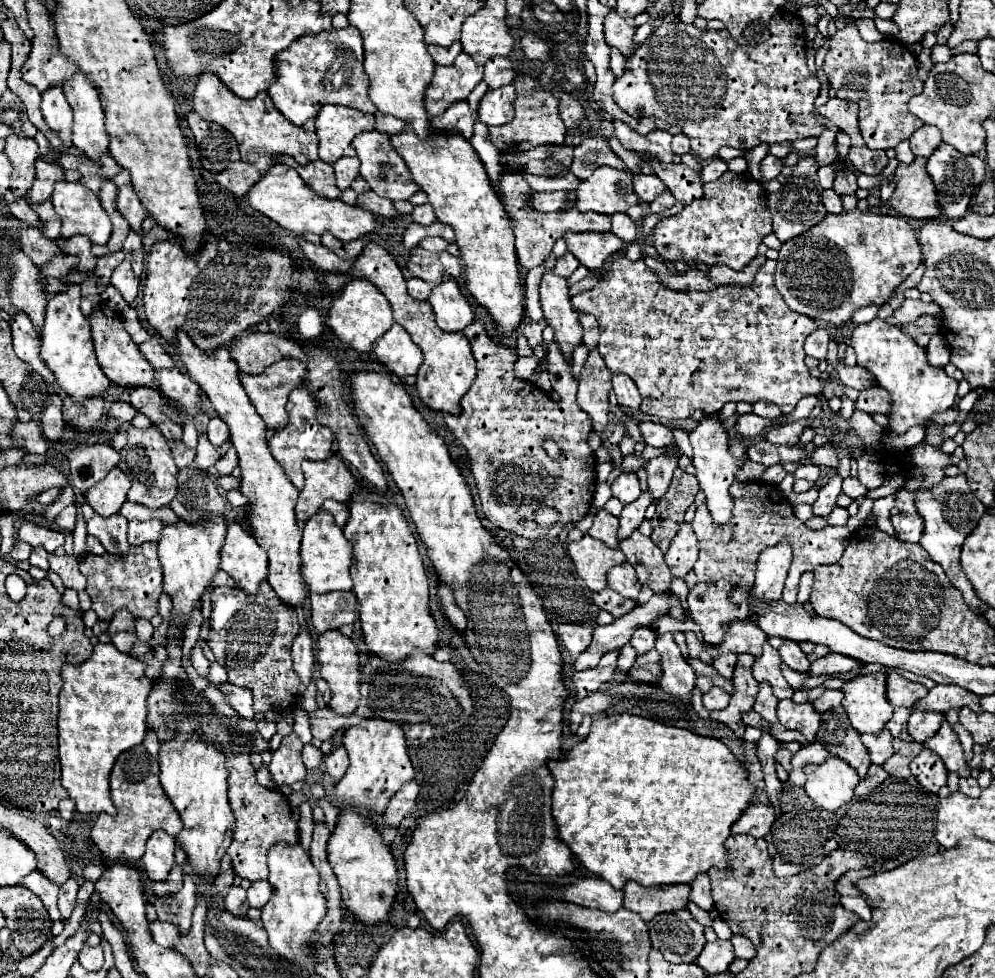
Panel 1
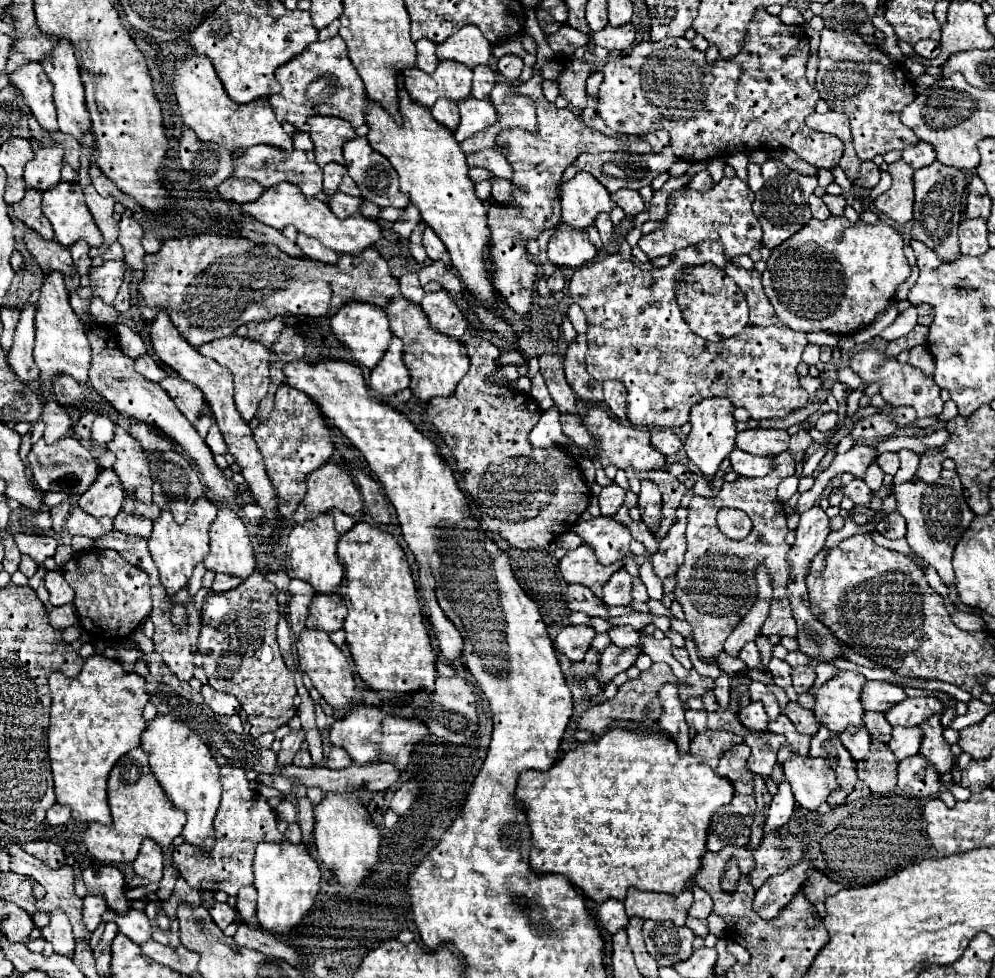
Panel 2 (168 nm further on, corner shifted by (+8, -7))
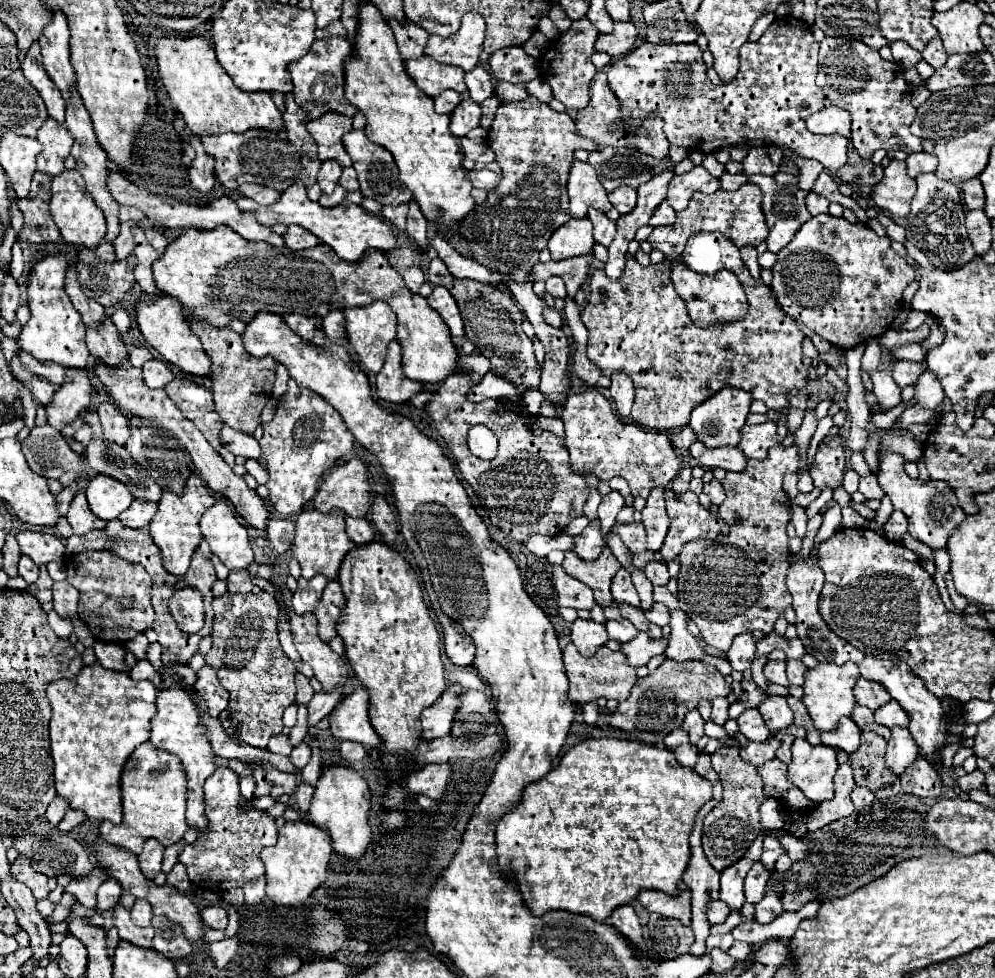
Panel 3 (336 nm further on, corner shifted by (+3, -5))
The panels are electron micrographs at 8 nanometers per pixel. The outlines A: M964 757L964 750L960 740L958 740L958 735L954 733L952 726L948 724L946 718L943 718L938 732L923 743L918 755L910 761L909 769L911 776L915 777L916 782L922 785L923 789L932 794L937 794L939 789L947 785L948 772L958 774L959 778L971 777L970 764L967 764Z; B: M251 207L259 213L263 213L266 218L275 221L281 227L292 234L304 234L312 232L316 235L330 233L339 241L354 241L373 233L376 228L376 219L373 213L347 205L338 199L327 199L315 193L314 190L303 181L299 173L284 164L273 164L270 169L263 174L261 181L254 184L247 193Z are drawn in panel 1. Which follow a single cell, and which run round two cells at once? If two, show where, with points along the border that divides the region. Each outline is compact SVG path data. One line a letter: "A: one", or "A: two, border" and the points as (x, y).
A: two, border (923, 746), (931, 748), (941, 758), (949, 771)
B: one

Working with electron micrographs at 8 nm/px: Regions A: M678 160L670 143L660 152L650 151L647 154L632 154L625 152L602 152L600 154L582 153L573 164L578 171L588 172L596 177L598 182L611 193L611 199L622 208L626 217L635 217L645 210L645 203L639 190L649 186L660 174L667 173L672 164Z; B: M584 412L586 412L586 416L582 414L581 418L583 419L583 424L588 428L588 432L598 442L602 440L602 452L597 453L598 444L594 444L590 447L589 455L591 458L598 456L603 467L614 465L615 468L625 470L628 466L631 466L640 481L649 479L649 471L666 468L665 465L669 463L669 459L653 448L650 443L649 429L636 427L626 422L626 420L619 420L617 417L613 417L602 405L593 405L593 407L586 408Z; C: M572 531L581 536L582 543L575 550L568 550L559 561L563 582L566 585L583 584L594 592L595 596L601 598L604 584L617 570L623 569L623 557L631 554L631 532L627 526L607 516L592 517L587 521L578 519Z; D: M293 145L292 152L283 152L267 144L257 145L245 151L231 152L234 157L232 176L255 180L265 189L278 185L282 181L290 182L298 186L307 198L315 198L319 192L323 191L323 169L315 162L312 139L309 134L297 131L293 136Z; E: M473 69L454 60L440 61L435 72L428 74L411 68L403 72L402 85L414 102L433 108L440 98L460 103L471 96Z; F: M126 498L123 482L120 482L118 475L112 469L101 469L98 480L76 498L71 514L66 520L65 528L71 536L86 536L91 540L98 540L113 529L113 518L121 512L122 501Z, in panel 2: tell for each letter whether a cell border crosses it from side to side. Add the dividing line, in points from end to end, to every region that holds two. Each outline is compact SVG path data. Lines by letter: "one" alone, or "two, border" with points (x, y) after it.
A: two, border (638, 191), (625, 187), (611, 193)
B: one
C: two, border (582, 543), (591, 547), (595, 558), (602, 564), (607, 565), (622, 559)
D: one
E: one
F: two, border (75, 504), (93, 517), (107, 516), (112, 519)

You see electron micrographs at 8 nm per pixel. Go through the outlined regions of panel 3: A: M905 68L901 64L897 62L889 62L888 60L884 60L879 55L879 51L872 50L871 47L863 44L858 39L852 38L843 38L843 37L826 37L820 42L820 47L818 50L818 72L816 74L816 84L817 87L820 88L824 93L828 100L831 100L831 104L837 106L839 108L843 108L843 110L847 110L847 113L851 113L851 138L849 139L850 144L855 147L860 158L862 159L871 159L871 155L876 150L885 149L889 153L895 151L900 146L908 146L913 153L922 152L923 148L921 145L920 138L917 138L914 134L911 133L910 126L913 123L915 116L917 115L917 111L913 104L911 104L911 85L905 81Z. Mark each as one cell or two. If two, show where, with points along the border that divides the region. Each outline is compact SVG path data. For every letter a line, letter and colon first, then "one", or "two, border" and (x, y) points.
A: one

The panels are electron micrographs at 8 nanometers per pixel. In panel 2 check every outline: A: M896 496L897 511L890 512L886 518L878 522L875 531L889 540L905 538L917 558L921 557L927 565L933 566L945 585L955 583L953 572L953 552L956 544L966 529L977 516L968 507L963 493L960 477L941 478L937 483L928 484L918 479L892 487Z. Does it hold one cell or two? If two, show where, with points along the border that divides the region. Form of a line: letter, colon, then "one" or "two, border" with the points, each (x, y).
A: two, border (898, 511), (906, 525), (905, 537)

